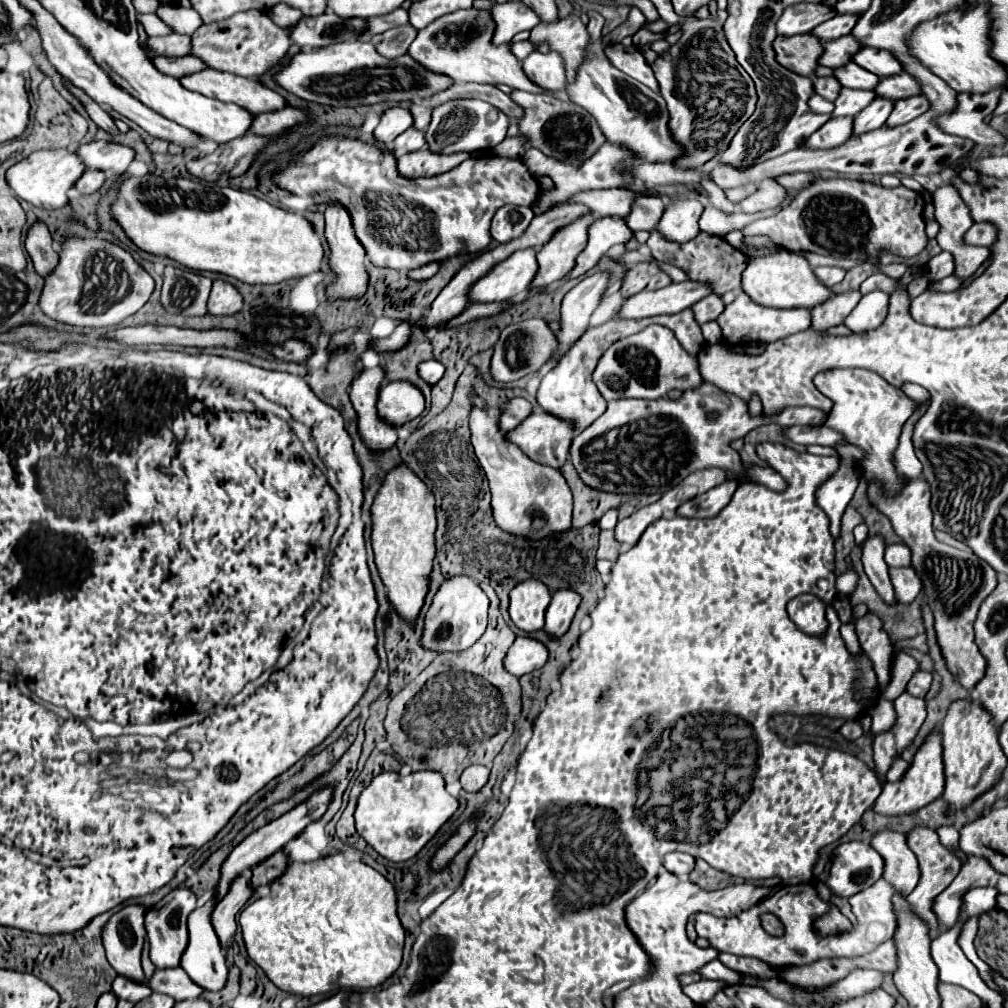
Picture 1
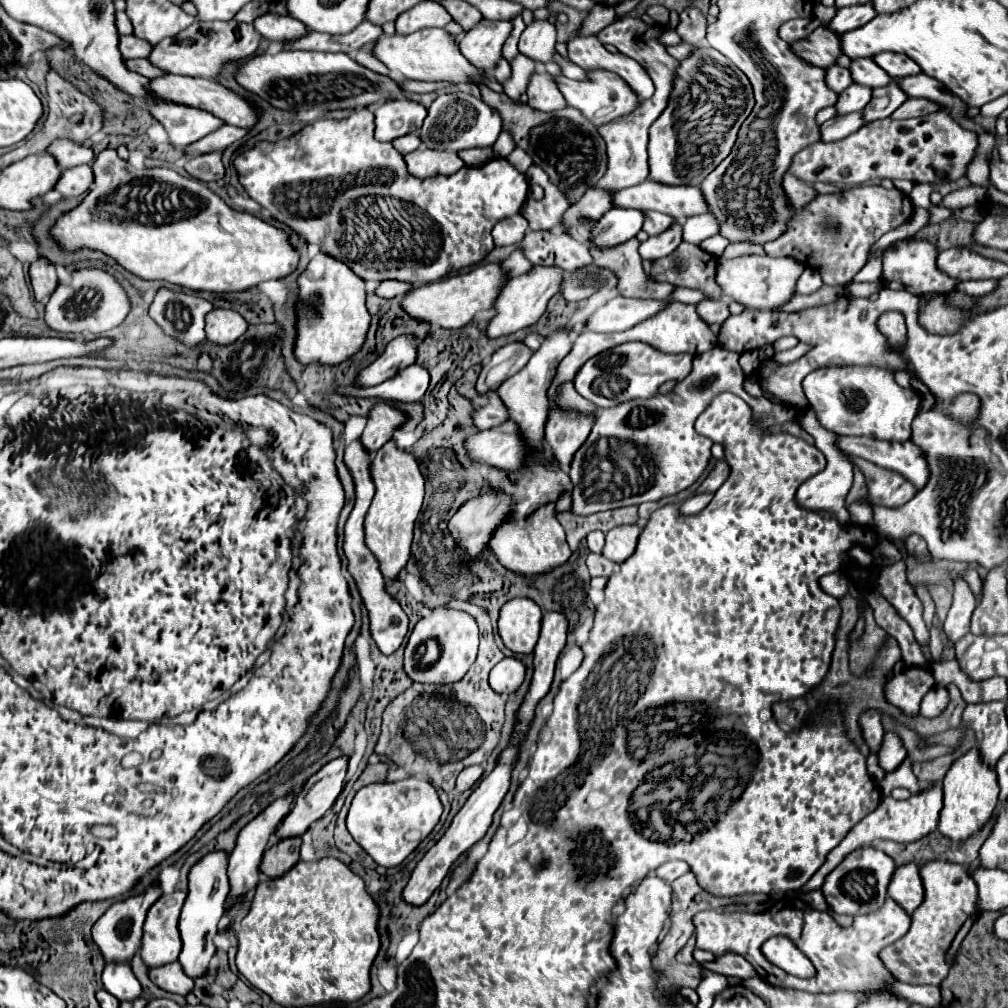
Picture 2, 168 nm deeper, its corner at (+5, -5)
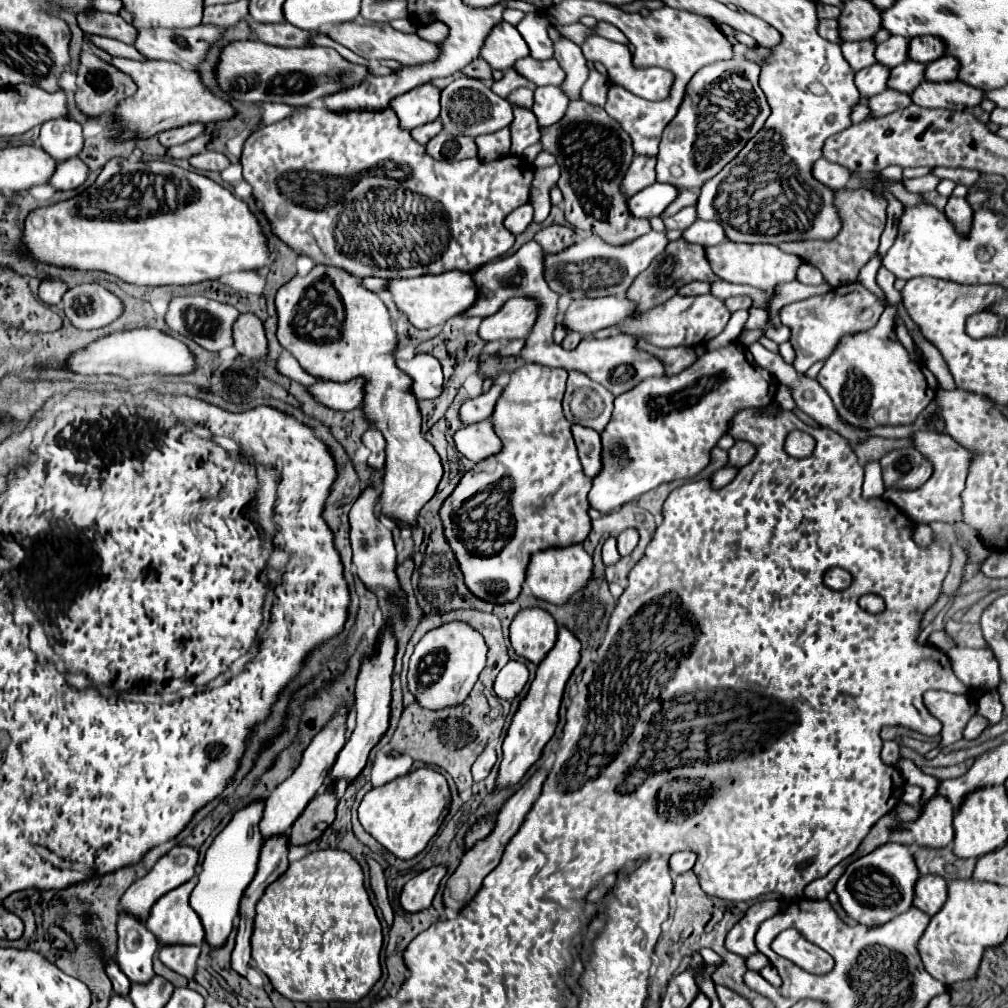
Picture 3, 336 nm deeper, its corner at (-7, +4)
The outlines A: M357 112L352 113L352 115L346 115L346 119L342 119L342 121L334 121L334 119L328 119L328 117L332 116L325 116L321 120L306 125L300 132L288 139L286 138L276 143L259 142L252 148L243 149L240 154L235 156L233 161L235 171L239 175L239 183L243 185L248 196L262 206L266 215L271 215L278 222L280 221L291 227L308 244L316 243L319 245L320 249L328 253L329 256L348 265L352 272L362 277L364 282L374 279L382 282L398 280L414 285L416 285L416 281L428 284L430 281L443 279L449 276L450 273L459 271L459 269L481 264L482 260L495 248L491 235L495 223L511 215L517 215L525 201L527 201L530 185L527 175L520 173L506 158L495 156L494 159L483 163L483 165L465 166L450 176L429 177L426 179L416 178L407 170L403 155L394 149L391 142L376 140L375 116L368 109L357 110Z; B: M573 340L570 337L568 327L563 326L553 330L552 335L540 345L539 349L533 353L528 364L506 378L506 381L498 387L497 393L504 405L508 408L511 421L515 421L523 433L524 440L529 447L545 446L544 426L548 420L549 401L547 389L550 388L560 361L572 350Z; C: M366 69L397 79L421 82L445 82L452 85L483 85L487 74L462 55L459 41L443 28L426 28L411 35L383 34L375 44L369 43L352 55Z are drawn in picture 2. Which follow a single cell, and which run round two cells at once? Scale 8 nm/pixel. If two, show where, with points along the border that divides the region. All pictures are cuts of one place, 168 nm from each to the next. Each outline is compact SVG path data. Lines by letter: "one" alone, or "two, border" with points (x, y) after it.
A: one
B: one
C: two, border (374, 44), (372, 52), (388, 69), (390, 74)

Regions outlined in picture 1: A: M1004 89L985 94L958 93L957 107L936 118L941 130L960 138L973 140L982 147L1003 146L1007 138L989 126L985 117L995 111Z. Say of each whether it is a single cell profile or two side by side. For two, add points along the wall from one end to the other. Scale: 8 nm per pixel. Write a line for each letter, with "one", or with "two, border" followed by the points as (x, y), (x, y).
A: one

